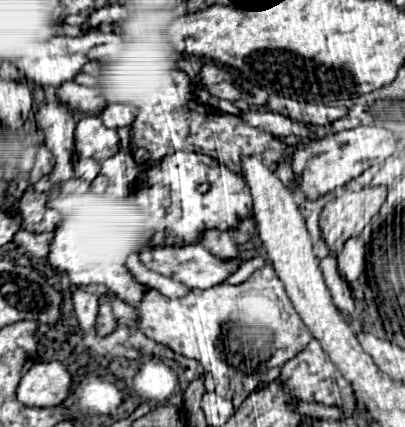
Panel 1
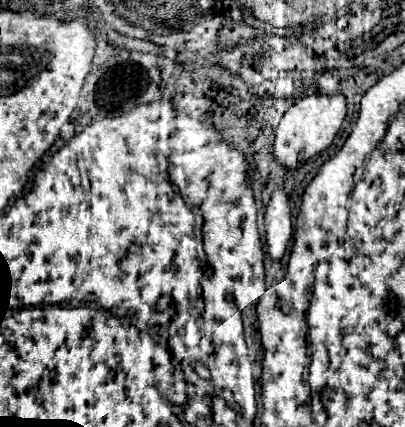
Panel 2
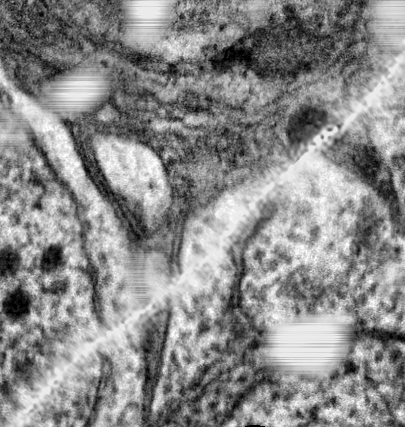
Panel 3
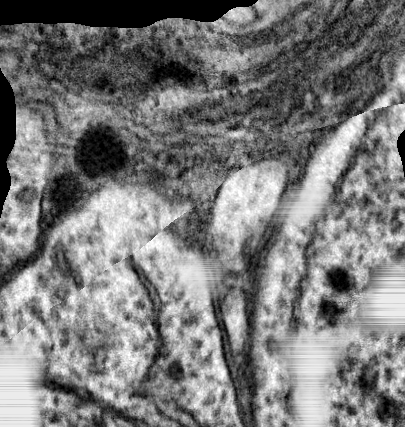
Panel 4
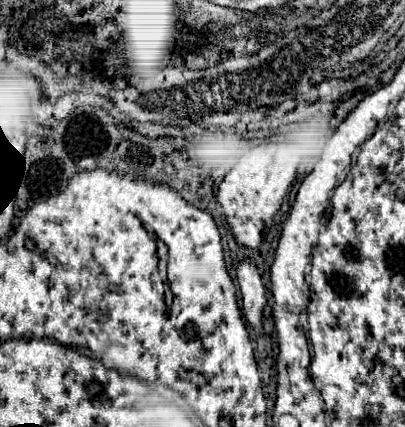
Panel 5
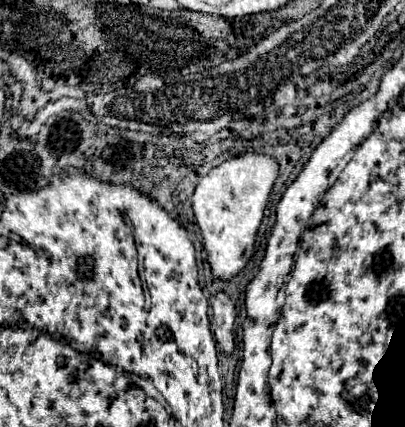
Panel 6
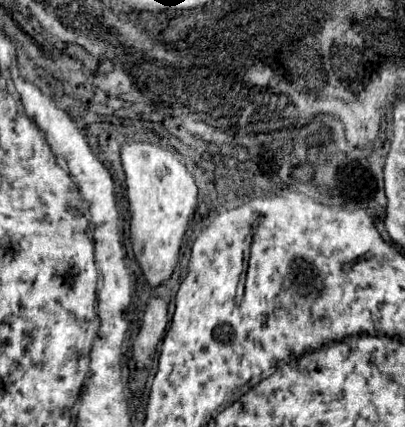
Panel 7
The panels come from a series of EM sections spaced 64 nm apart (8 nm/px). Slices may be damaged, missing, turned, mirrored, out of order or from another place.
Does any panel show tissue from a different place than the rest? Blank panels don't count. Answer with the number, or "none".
1

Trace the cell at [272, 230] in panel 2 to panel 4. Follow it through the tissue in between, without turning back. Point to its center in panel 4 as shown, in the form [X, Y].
[234, 315]

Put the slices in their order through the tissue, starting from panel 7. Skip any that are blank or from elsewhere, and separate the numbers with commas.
7, 6, 5, 4, 3, 2

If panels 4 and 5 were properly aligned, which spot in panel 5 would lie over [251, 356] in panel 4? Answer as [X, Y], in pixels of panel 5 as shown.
[267, 317]

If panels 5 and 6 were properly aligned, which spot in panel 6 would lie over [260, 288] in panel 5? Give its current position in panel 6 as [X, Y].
[229, 305]

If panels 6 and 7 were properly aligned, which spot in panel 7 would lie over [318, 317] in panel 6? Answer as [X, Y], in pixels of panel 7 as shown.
[59, 302]

